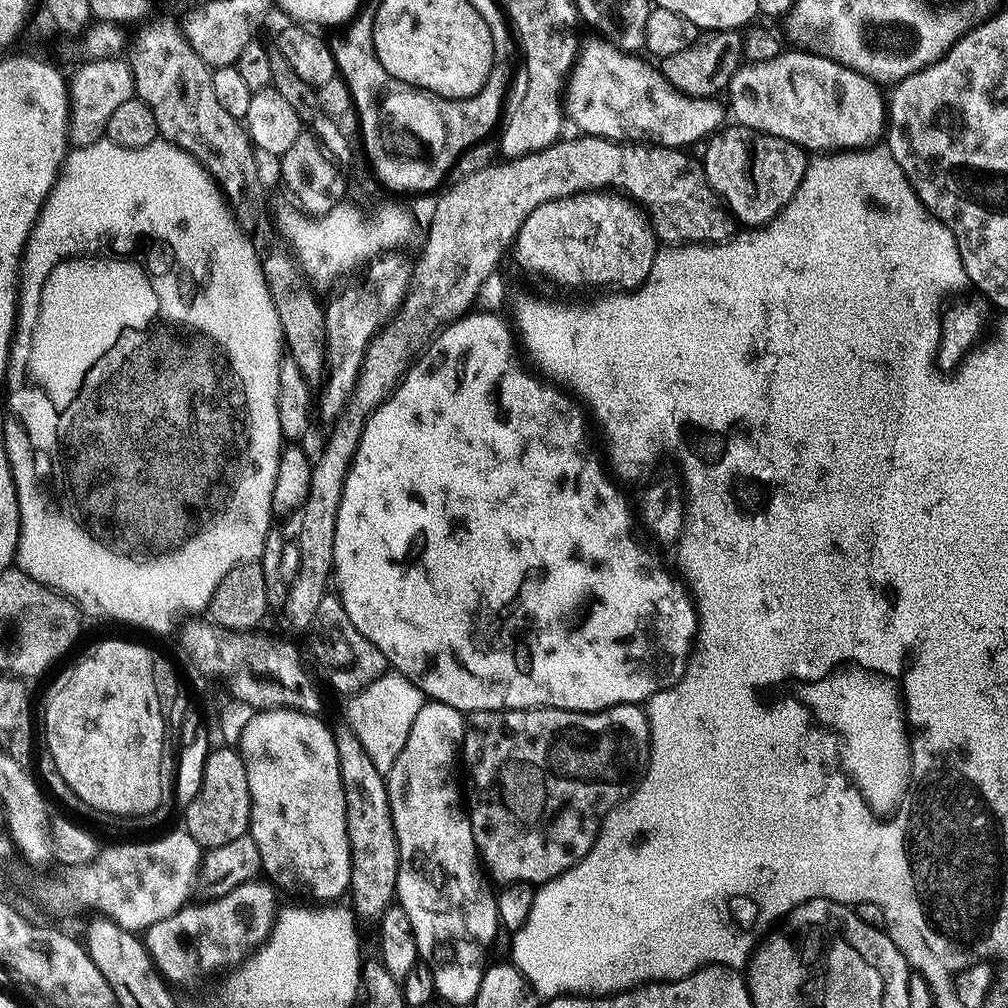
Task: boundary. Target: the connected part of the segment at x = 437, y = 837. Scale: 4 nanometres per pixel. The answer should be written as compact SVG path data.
M428 700L422 710L418 710L418 718L414 718L414 726L410 726L410 738L406 738L406 746L386 774L386 781L399 844L398 904L410 918L419 959L432 970L437 997L472 1002L484 977L484 955L498 933L498 921L496 897L493 889L488 889L489 881L482 871L472 821L469 813L459 808L460 788L456 785L455 772L458 753L464 743L465 727L465 713L454 706L446 706L440 700Z

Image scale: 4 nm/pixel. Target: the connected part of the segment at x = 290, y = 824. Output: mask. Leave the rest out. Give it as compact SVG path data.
M263 709L253 713L252 718L246 724L240 741L238 743L238 751L244 760L247 772L247 786L250 787L251 796L251 822L249 824L249 833L254 838L254 842L258 846L258 854L260 855L260 867L263 875L276 876L281 872L288 880L293 880L296 884L305 884L318 899L324 900L320 902L336 902L340 895L349 891L352 872L352 856L351 846L348 844L347 832L347 814L346 814L346 798L343 792L343 782L340 781L338 754L335 752L335 740L331 727L327 726L318 719L313 713L301 712L291 709Z

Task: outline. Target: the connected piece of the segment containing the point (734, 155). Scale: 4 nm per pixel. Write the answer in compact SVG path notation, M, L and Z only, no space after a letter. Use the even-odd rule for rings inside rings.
M731 127L717 131L707 141L702 174L739 223L741 220L744 226L766 224L794 198L809 157L805 149L789 140L765 136L752 128Z

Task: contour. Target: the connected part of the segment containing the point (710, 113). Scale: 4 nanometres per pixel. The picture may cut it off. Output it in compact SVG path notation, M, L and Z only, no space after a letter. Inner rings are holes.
M610 42L588 44L581 47L576 64L569 73L562 106L567 119L579 127L583 135L603 136L605 140L625 143L643 143L663 148L687 148L686 146L713 135L724 123L726 114L719 99L688 96L670 84L657 65L646 64L639 55L623 53Z

